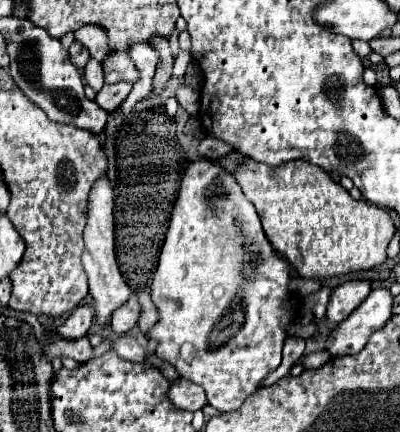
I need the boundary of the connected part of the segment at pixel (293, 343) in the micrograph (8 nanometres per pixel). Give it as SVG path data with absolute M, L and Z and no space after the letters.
M288 336L283 346L283 362L281 362L281 366L279 366L277 370L269 372L269 374L261 380L259 386L275 384L275 382L281 380L283 376L287 376L289 370L291 370L291 366L303 356L303 352L305 352L305 340L301 337Z

